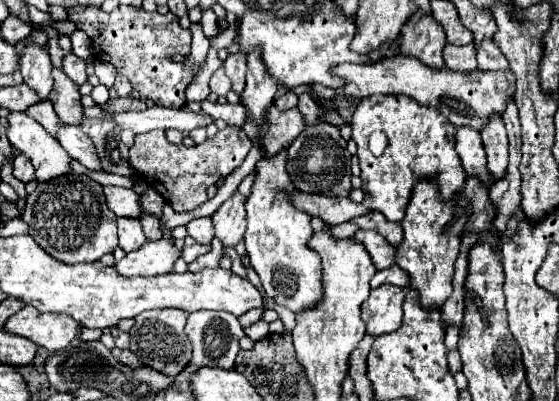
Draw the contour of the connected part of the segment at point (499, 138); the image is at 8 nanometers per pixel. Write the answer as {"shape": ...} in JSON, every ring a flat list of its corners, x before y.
{"shape":[[498,116,490,118,490,122,482,130,482,140,488,154,488,170,494,180,502,180,508,168,508,138,506,128]]}

